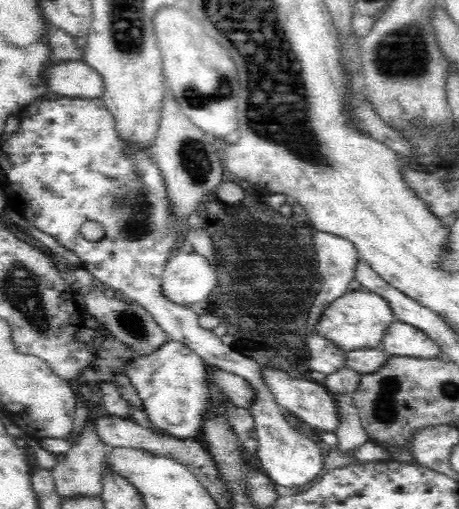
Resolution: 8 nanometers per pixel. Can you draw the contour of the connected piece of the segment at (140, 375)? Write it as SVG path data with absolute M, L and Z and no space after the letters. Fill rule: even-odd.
M170 339L152 358L133 356L124 366L126 376L136 388L144 411L154 430L176 438L198 437L211 412L213 389L210 388L202 357L183 342Z

